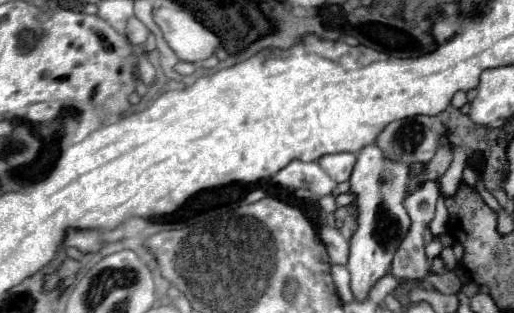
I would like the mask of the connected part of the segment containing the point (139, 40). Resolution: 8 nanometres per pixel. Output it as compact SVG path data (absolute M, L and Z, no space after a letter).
M132 16L132 18L128 20L128 26L126 26L126 36L130 38L132 44L144 46L144 42L146 42L146 38L148 38L148 28L146 28L136 16Z

